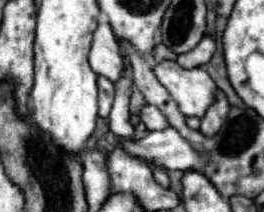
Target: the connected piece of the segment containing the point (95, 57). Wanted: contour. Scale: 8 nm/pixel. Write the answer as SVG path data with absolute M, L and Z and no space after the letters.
M99 18L97 30L93 32L89 64L95 74L105 76L111 82L117 82L117 78L123 74L125 62L123 62L121 46L119 46L117 38L113 36L107 18Z

